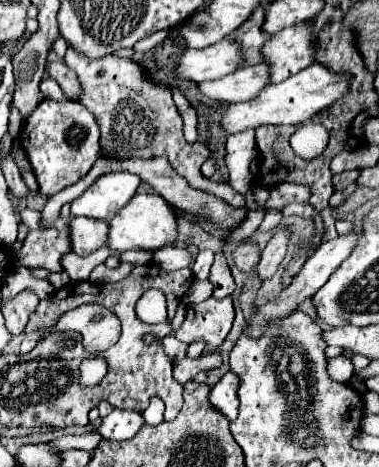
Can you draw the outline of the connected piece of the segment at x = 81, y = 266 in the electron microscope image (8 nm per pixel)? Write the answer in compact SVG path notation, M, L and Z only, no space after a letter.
M104 246L87 256L78 256L75 253L68 253L61 259L61 265L70 276L72 283L79 283L89 279L90 272L99 264L104 263L111 255L110 249Z

